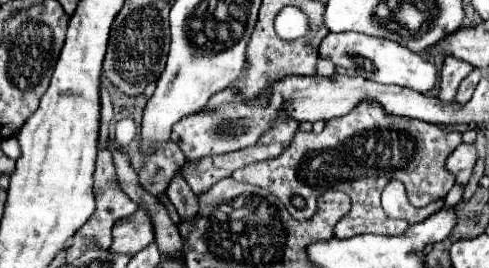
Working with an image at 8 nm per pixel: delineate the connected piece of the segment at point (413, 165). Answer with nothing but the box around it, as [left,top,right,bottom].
[231,101,463,237]

